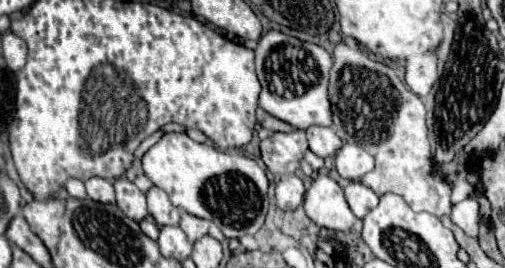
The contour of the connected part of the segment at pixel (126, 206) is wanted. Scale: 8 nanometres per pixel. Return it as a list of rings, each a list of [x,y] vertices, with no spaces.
[[[118,177],[114,181],[114,189],[116,189],[116,203],[120,211],[124,211],[124,215],[128,215],[132,221],[140,223],[148,215],[146,195],[126,177]]]

